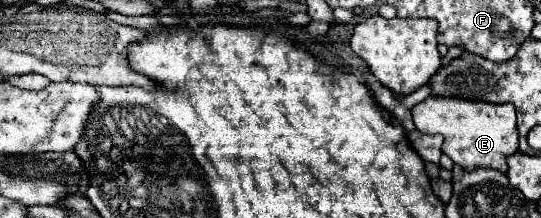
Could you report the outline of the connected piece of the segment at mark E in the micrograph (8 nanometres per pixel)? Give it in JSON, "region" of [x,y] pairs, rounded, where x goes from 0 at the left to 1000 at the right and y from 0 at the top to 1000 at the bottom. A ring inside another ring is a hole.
{"region":[[[789,440],[782,468],[760,495],[763,560],[782,615],[815,615],[823,633],[815,688],[845,761],[882,771],[900,761],[922,789],[937,789],[937,716],[956,697],[956,578],[952,578],[952,486],[945,477],[908,477],[893,459],[860,450],[815,450]]]}

